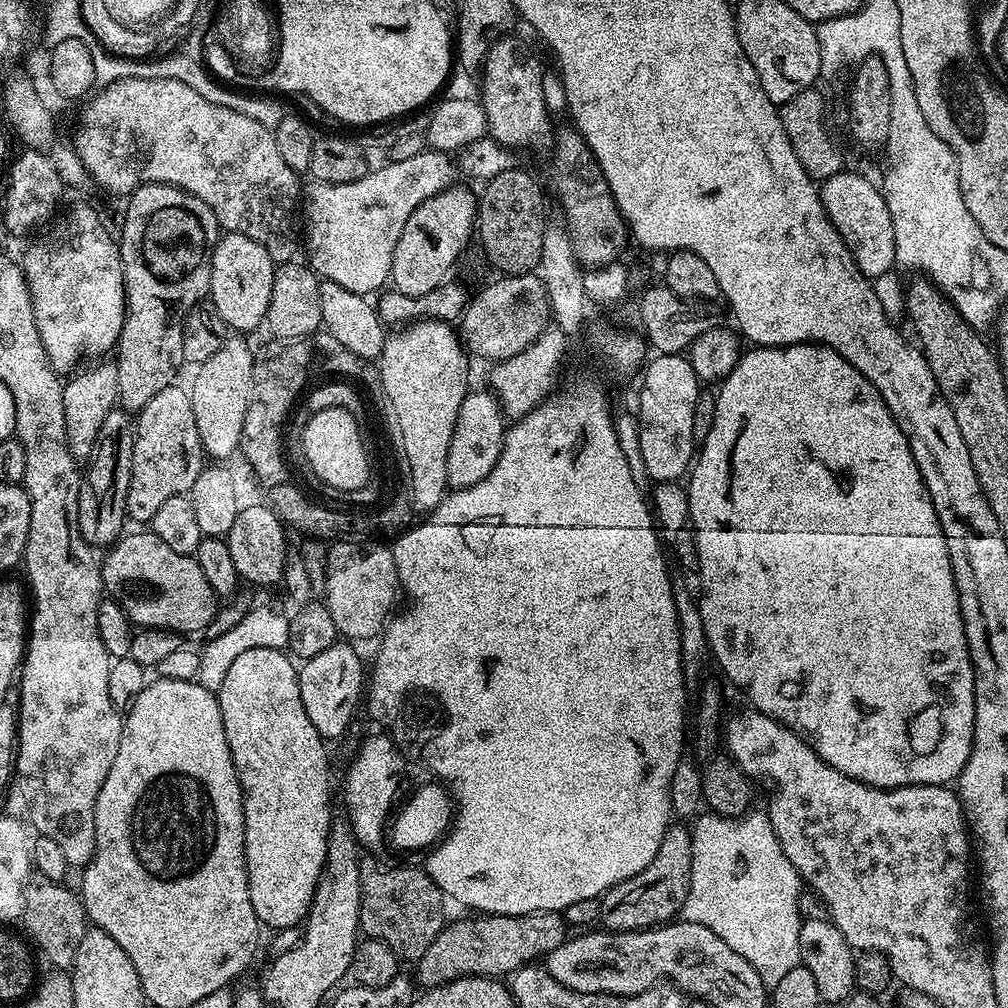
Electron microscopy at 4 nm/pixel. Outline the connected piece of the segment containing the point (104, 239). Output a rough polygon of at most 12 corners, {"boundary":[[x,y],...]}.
{"boundary":[[88,204],[22,259],[51,367],[111,353],[117,237]]}

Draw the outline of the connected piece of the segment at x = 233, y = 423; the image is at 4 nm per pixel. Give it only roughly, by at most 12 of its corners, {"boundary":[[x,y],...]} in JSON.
{"boundary":[[232,334],[195,369],[205,453],[240,447],[254,352]]}

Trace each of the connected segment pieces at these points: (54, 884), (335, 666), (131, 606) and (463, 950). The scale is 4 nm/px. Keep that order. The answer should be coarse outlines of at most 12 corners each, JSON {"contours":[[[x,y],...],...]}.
{"contours":[[[33,871],[22,890],[27,939],[71,969],[83,899]],[[348,642],[298,668],[302,706],[328,742],[351,726],[364,668]],[[121,535],[103,591],[140,628],[202,632],[218,597],[195,555]],[[558,912],[445,923],[425,989],[504,978],[569,939]]]}

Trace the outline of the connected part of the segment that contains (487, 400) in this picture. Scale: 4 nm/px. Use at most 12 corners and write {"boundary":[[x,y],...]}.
{"boundary":[[491,395],[465,396],[446,454],[449,489],[490,474],[505,431]]}

